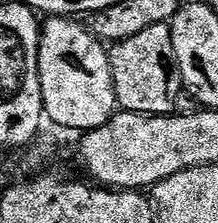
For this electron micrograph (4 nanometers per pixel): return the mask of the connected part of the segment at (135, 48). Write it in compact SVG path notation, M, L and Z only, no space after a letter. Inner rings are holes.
M166 22L153 24L137 36L129 36L123 42L110 47L111 75L115 85L115 101L123 110L134 114L174 114L179 94L184 93L183 77L177 64L177 52L173 52L173 36Z

